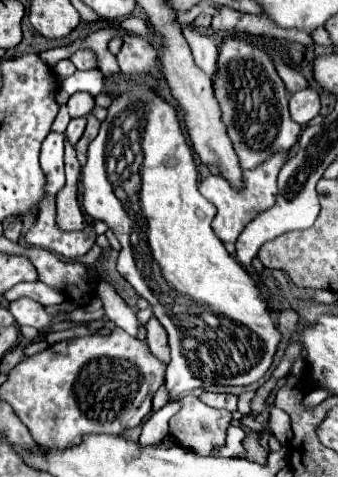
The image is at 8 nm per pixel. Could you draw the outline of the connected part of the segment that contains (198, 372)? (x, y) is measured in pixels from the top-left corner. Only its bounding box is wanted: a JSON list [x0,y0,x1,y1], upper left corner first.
[82,73,280,401]

